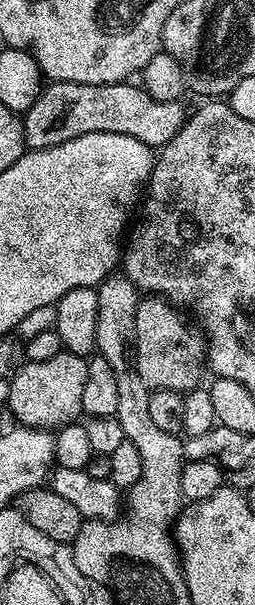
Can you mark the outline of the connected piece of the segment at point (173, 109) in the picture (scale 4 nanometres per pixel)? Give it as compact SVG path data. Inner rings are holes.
M130 81L113 84L51 82L44 85L39 99L22 115L25 140L28 150L44 150L89 132L117 132L121 136L133 136L133 140L141 140L146 146L162 148L187 123L189 110L183 105L182 101L153 100L142 85Z

